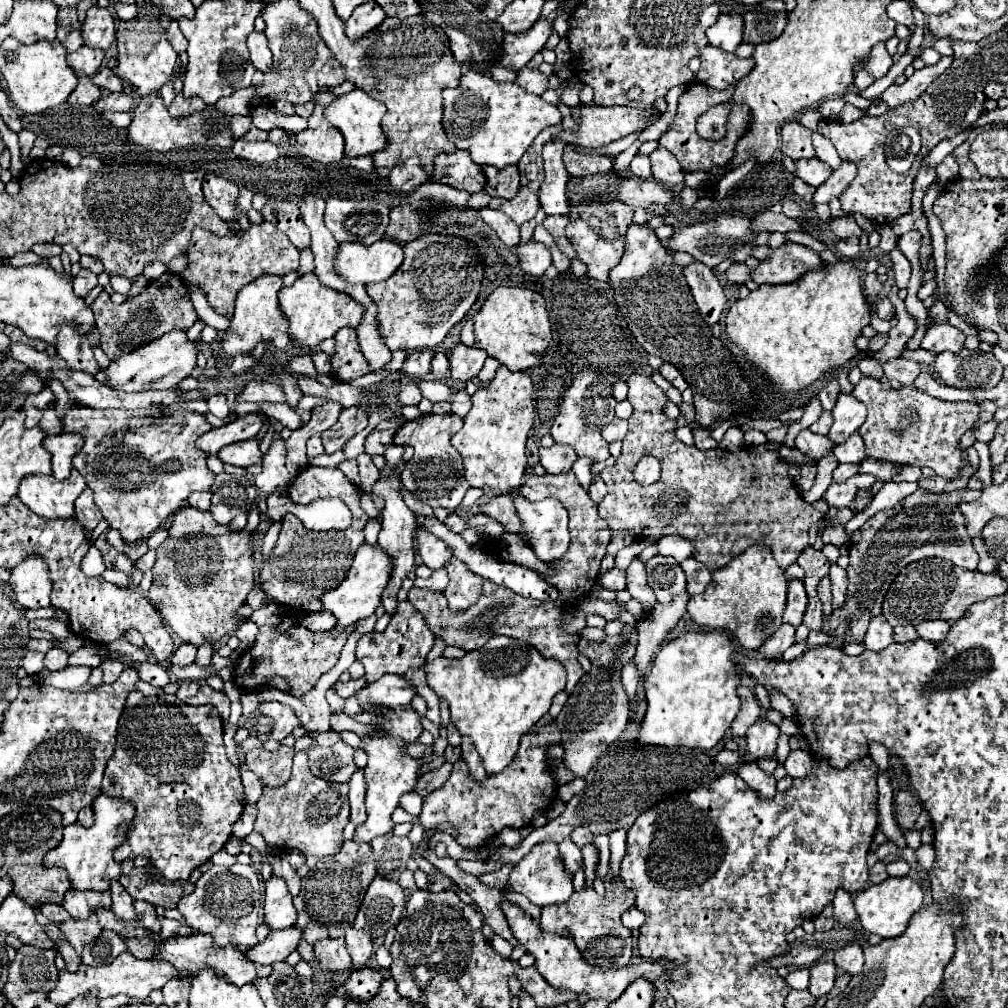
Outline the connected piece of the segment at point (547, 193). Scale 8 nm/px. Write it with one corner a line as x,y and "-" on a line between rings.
549,140
543,144
543,158
545,158
545,180
539,190
539,204
547,216
569,212
569,202
565,196
565,186
569,180
569,172
563,166
563,148
561,140

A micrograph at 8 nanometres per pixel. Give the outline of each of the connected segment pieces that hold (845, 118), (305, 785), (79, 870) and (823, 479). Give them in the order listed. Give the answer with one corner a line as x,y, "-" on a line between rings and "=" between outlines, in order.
845,104
843,110
841,110
841,114
839,114
837,118
839,118
841,122
855,122
855,120
859,120
861,116
865,116
865,110
859,110
859,108
851,106
851,104
=
297,752
293,758
293,772
287,784
275,790
273,788
263,790
257,802
259,814
255,828
263,834
269,846
299,850
305,856
333,856
341,850
343,844
341,832
349,822
347,792
349,792
347,784
315,778
307,766
307,752
=
99,794
93,800
91,810
93,810
93,826
85,828
79,822
65,826
61,844
45,856
45,864
65,868
69,872
69,878
75,890
107,892
111,886
111,878
121,876
121,864
115,862
113,852
127,838
127,832
135,818
135,806
129,800
=
829,454
829,456
821,458
821,460
817,462
819,474
817,474
817,478
815,478
815,484
813,484
813,488
811,488
809,492
803,492
801,498
803,498
805,502
809,502
809,504
815,502
815,500
819,500
819,498
823,496
823,492
827,490
829,482
833,480
833,470
835,470
837,466
839,466
839,462
837,462
835,454

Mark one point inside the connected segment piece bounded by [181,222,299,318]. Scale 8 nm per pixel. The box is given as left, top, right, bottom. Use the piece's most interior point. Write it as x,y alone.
221,265

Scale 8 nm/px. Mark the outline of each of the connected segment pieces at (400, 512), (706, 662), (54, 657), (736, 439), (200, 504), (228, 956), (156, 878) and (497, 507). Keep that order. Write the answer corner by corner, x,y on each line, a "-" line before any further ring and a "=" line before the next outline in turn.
387,446
387,452
385,452
385,468
381,472
381,478
377,480
377,484
373,486
373,494
381,496
385,500
385,508
381,512
381,518
383,518
383,528
379,532
379,546
389,552
389,556
393,558
395,562
395,568
393,568
393,574
391,574
391,580
387,584
387,588
383,590
383,606
385,610
389,612
389,616
393,616
395,608
397,608
397,592
401,588
401,582
407,578
407,574
415,568
415,516
413,512
407,508
407,504
403,502
401,498
401,492
399,492
399,486
401,486
401,480
399,478
387,478
387,474
397,466
401,464
401,456
403,456
403,446
=
721,630
713,632
687,632
677,640
667,642
661,652
655,656
649,676
645,678
645,698
647,698
647,712
641,722
641,730
637,740
641,744
653,746
687,746
687,748
701,748
711,750
723,736
725,730
731,726
739,712
739,696
737,686
741,682
739,674
735,672
735,664
731,660
735,648
731,636
=
51,648
47,654
45,654
45,668
47,670
65,670
69,664
67,664
67,652
59,650
59,648
=
729,428
725,436
719,440
719,448
727,452
737,452
743,448
743,430
741,428
=
195,492
187,498
189,506
191,508
197,508
197,510
209,510
211,506
211,492
=
193,934
193,936
185,936
185,938
171,938
171,940
165,940
163,944
157,946
157,952
155,952
155,958
159,956
159,960
167,960
171,962
179,974
185,978
185,976
195,976
199,970
203,968
211,968
215,970
217,976
225,978
227,982
231,984
237,984
237,986
243,986
243,984
249,984
257,978
263,978
263,976
269,976
271,974
271,966
261,966
261,964
253,964
251,960
247,960
247,956
235,948
233,944
227,944
223,948
215,946
211,936
207,934
=
133,868
131,874
123,874
119,878
123,888
135,898
135,900
145,900
151,902
153,906
163,906
163,908
177,908
177,902
191,894
195,884
189,880
183,882
171,882
155,868
=
493,496
489,500
481,500
479,512
493,518
499,524
503,524
505,534
517,534
523,542
527,542
523,532
519,532
519,528
523,528
523,522
519,520
519,516
515,512
515,504
513,504
511,496

